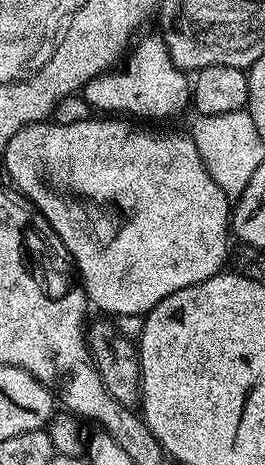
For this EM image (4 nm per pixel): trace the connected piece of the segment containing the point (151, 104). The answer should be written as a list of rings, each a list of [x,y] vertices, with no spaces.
[[[160,37],[154,39],[145,39],[141,44],[138,42],[132,50],[133,57],[124,62],[125,72],[122,75],[118,73],[106,73],[97,75],[91,82],[85,84],[83,96],[94,107],[97,113],[116,113],[121,117],[132,117],[137,121],[153,121],[149,119],[169,119],[172,115],[180,113],[184,107],[188,108],[191,103],[191,79],[181,68],[176,67],[171,61],[169,50],[165,40]]]

